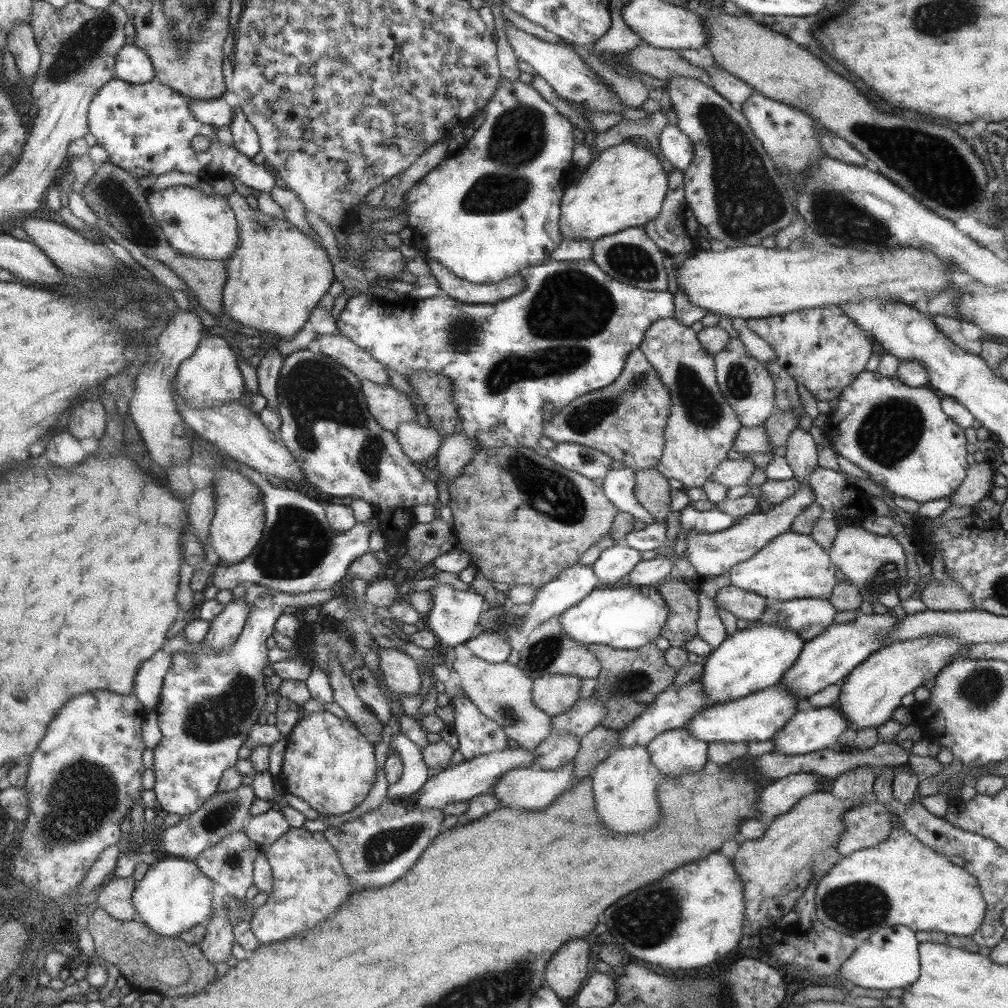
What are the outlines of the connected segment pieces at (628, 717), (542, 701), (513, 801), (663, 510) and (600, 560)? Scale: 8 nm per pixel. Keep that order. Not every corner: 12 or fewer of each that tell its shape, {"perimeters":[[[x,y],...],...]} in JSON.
{"perimeters":[[[654,642],[586,646],[599,661],[599,724],[619,731],[674,683]],[[548,674],[533,681],[535,707],[554,717],[579,699],[580,678]],[[572,760],[501,774],[498,807],[543,809],[571,787]],[[654,468],[634,472],[633,495],[655,522],[670,510],[670,487]],[[624,544],[601,551],[591,566],[599,587],[614,585],[640,561]]]}

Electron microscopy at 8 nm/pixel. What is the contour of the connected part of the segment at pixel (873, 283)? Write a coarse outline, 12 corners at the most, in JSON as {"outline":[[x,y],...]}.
{"outline":[[899,247],[696,249],[677,291],[759,319],[843,302],[913,306],[947,261]]}

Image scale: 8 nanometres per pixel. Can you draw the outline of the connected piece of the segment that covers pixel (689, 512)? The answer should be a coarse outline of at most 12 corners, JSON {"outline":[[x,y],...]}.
{"outline":[[716,509],[679,510],[675,556],[683,557],[686,533],[711,534],[736,521]]}

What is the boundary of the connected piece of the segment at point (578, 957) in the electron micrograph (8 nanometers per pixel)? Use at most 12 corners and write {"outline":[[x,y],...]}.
{"outline":[[567,940],[546,963],[544,984],[560,999],[587,978],[589,953]]}

